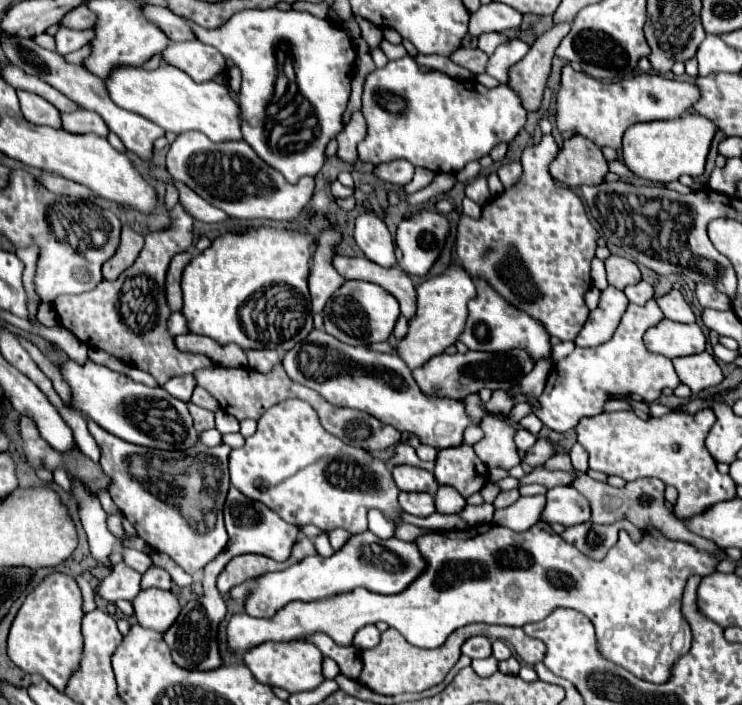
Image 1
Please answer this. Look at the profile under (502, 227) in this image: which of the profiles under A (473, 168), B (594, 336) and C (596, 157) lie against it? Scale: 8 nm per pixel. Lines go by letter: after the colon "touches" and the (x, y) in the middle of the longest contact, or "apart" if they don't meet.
A: apart
B: touches (582, 326)
C: touches (554, 178)

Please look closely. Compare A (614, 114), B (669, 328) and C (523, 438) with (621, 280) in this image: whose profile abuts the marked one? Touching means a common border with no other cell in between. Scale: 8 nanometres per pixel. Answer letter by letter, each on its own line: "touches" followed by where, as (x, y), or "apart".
A: apart
B: apart
C: apart

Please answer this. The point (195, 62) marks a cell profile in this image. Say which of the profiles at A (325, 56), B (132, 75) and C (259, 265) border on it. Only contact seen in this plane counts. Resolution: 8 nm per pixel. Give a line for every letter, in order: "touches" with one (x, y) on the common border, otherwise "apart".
A: touches (211, 46)
B: touches (186, 73)
C: apart

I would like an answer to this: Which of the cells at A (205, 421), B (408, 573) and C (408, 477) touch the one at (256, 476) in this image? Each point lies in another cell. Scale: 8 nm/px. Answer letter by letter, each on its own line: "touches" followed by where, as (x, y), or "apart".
A: apart
B: touches (360, 532)
C: touches (394, 480)

